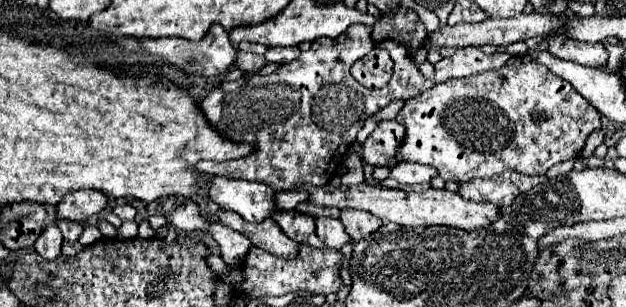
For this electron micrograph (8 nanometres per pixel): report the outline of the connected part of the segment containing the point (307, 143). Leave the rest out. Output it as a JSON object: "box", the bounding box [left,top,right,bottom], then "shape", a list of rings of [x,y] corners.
{"box":[199,24,511,192],"shape":[[[355,24],[335,40],[315,40],[311,50],[301,52],[293,62],[281,64],[269,76],[245,76],[213,88],[201,102],[201,110],[211,126],[229,140],[255,144],[257,150],[233,162],[201,162],[199,170],[209,176],[263,182],[277,192],[289,192],[297,184],[325,186],[345,160],[349,144],[355,142],[355,134],[363,128],[367,116],[375,116],[391,100],[409,100],[447,78],[465,78],[485,70],[497,70],[511,58],[507,52],[483,54],[479,48],[459,48],[453,58],[437,62],[435,74],[427,78],[415,66],[405,44],[387,40],[383,48],[395,62],[393,78],[381,90],[367,90],[351,76],[349,68],[373,48],[377,48],[377,44],[371,38],[371,28]]]}

